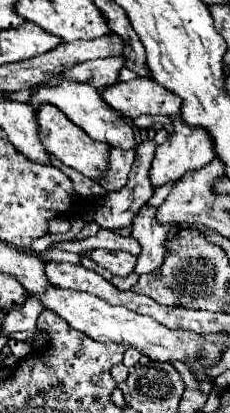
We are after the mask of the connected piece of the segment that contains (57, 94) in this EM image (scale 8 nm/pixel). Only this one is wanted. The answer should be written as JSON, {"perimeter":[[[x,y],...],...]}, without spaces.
{"perimeter":[[[61,81],[61,85],[57,85],[57,87],[37,89],[31,97],[31,107],[37,109],[41,103],[51,103],[51,105],[59,107],[77,127],[81,127],[95,141],[101,141],[101,143],[107,143],[113,147],[121,147],[121,149],[133,149],[137,145],[133,123],[127,121],[125,117],[121,117],[119,113],[115,113],[111,107],[107,107],[103,103],[103,99],[99,97],[99,91],[87,83]]]}

